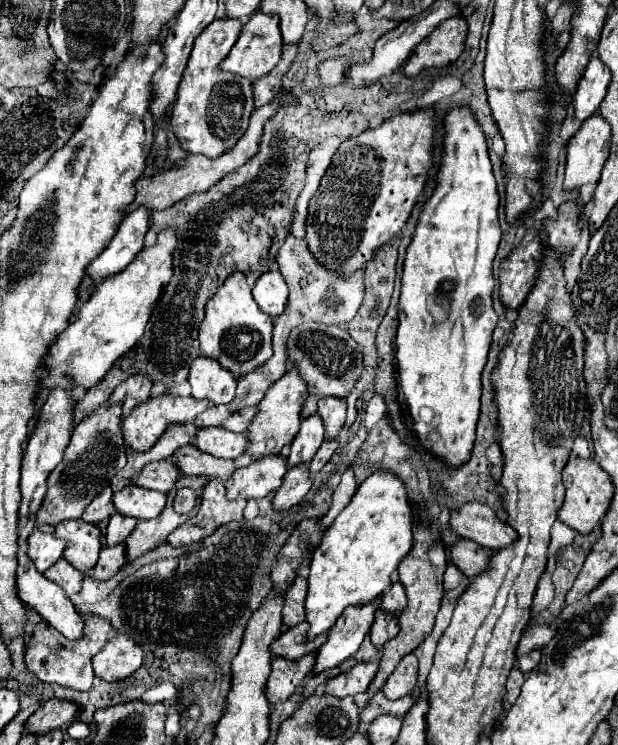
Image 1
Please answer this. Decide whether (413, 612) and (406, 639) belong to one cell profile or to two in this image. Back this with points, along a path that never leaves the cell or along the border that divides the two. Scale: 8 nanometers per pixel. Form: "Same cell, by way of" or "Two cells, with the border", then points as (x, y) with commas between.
Same cell, by way of (406, 626)

